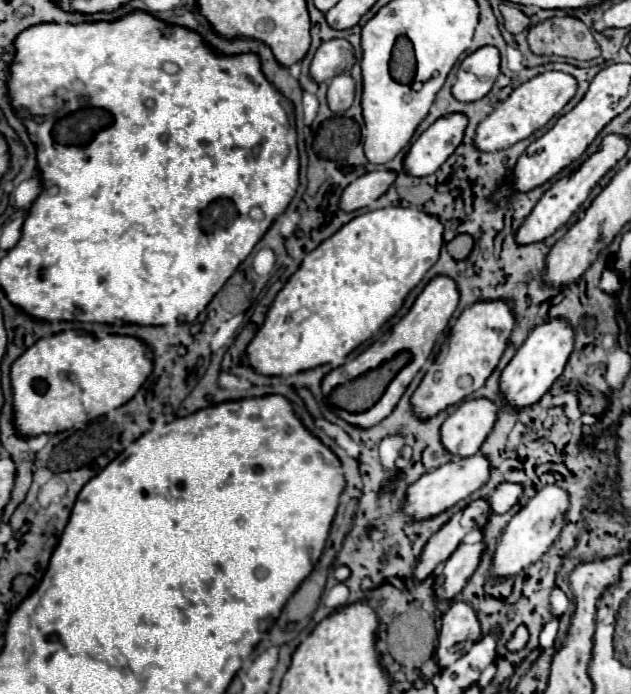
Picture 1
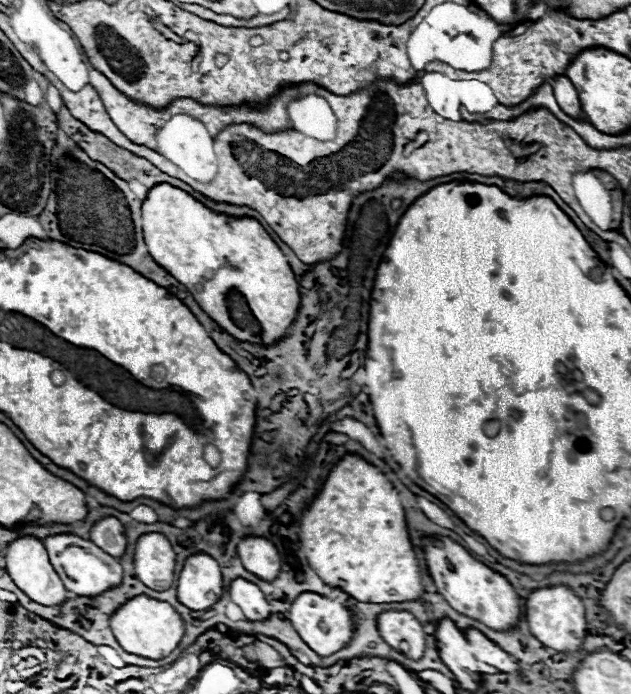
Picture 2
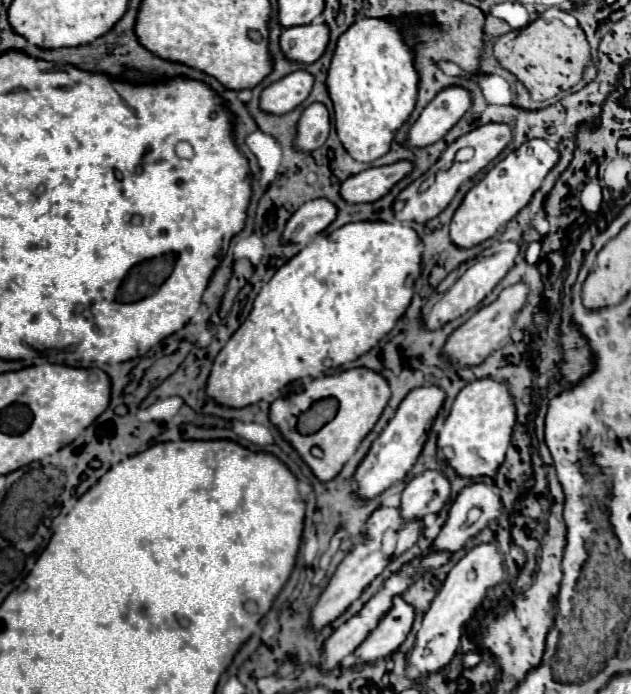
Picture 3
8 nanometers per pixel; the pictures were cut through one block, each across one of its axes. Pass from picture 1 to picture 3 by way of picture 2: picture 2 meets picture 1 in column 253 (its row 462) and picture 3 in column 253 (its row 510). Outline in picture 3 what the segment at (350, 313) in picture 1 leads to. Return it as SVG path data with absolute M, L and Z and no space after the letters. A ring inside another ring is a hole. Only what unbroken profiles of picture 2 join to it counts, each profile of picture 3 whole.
M352 222L352 224L346 224L346 226L338 228L330 236L322 236L322 234L316 236L288 264L278 268L274 272L274 276L270 278L270 282L266 282L262 286L262 290L256 296L252 312L246 318L246 322L232 334L232 338L226 342L226 346L218 352L218 356L214 360L214 366L212 366L212 372L210 372L210 378L208 378L208 384L206 384L206 394L210 398L214 398L214 402L220 404L220 406L244 408L244 406L256 404L256 402L264 400L266 396L282 390L286 384L290 384L294 380L300 380L300 378L306 378L306 376L316 378L316 376L320 376L320 372L326 372L326 370L332 370L332 368L340 368L344 364L354 362L362 354L366 354L370 348L374 348L394 328L394 324L406 312L406 308L408 308L408 304L412 300L414 280L420 274L420 252L416 250L418 242L420 242L418 234L410 226L404 226L404 222Z

